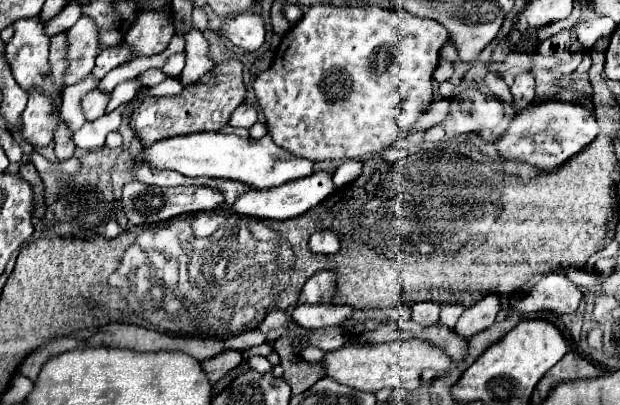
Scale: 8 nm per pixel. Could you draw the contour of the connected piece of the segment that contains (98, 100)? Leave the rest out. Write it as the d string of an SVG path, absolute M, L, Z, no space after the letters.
M98 89L88 91L88 93L82 97L82 113L84 113L86 121L94 121L94 119L102 117L104 111L106 111L108 101L110 101L110 95L100 93Z

